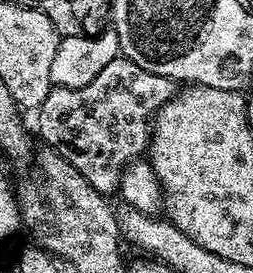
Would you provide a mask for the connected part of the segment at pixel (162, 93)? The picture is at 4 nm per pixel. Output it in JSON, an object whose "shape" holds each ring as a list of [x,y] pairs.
{"shape":[[[120,56],[105,64],[85,88],[54,87],[37,111],[39,134],[97,193],[111,196],[118,191],[123,169],[148,153],[152,119],[176,93],[172,78],[145,72],[133,60]]]}

